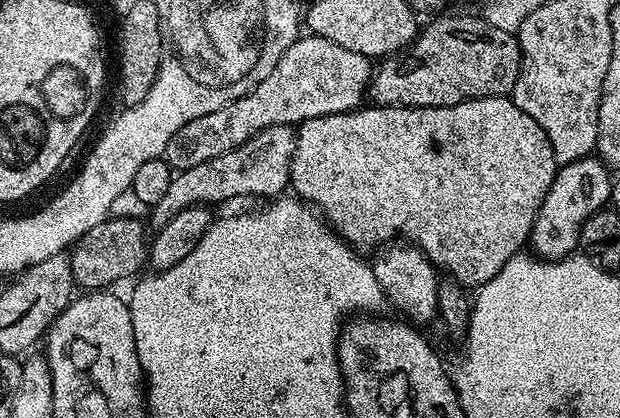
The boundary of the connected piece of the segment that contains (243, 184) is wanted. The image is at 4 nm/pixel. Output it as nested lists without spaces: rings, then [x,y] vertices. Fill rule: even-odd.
[[[272,126],[259,132],[239,148],[223,152],[223,156],[215,156],[215,160],[207,160],[203,164],[195,164],[195,168],[174,173],[171,188],[167,188],[163,200],[151,207],[154,227],[166,226],[171,216],[179,216],[179,212],[189,206],[225,202],[228,198],[265,197],[265,200],[269,200],[274,196],[284,195],[289,186],[291,160],[296,143],[294,127]]]

